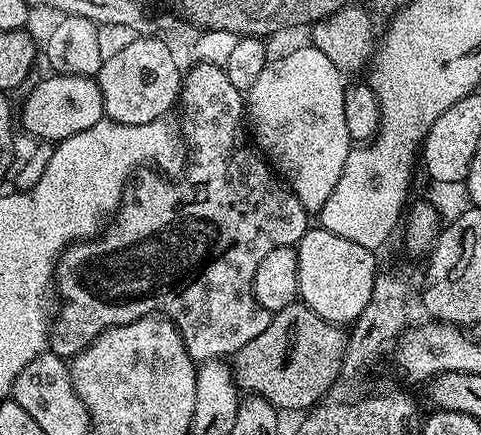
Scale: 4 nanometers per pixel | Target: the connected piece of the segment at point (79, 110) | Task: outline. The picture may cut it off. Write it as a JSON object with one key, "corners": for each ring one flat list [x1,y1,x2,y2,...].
{"corners":[[48,74,35,89,22,100,23,127,39,141,58,141,97,125,105,116,103,98,98,82,86,75]]}

